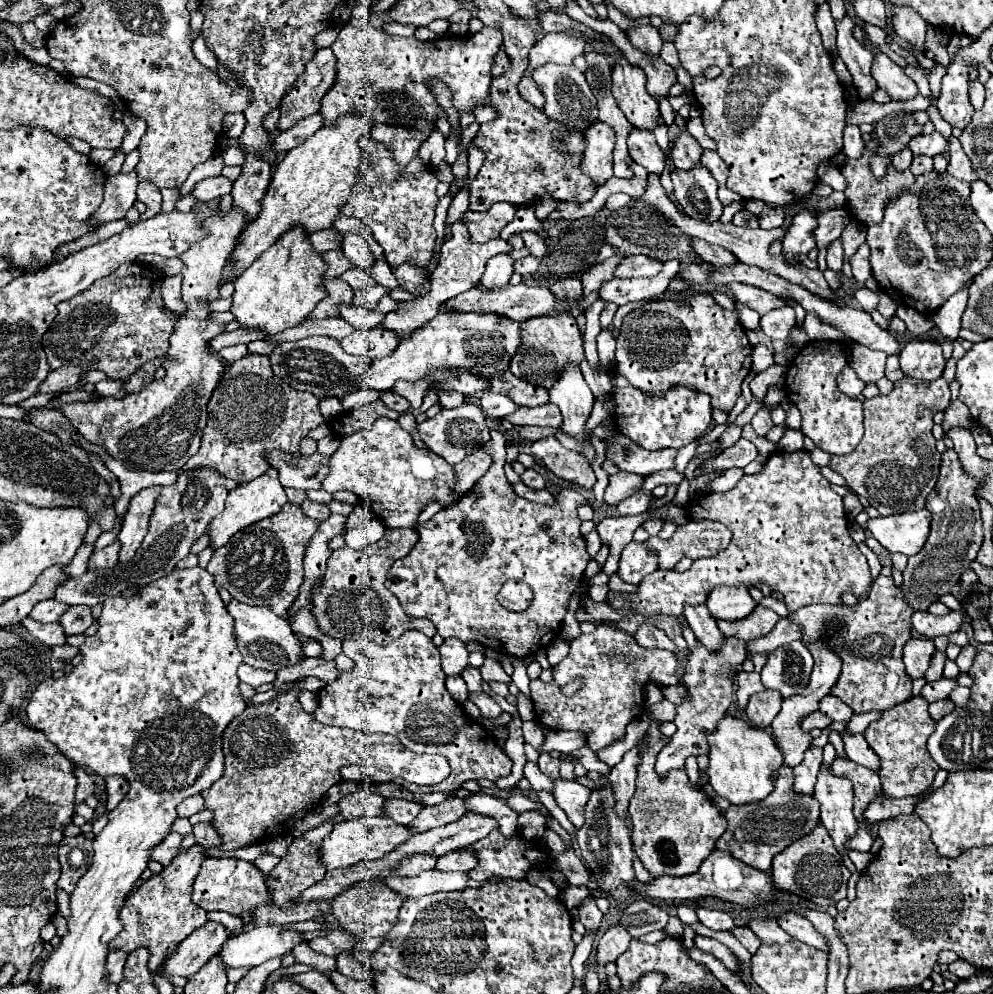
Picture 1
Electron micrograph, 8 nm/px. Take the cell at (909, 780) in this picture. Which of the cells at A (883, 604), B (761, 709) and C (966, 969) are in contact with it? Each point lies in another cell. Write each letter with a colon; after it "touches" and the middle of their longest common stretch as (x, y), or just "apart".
A: touches (896, 704)
B: apart
C: apart

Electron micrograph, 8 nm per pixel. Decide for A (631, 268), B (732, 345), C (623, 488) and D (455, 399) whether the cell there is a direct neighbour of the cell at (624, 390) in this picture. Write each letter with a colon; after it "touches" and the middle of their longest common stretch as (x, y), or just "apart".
A: apart
B: touches (663, 391)
C: apart
D: apart

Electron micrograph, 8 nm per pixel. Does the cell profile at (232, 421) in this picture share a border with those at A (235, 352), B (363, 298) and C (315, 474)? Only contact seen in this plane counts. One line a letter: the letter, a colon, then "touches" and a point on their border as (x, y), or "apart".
A: touches (238, 359)
B: apart
C: touches (277, 449)

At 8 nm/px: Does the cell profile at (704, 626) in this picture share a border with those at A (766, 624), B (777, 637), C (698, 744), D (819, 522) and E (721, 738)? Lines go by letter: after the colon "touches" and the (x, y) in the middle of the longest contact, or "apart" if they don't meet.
A: touches (718, 628)
B: apart
C: touches (708, 647)
D: touches (691, 605)
E: apart

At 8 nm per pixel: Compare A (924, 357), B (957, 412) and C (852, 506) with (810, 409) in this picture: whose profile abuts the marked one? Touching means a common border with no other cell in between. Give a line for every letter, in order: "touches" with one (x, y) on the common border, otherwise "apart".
A: apart
B: apart
C: apart

